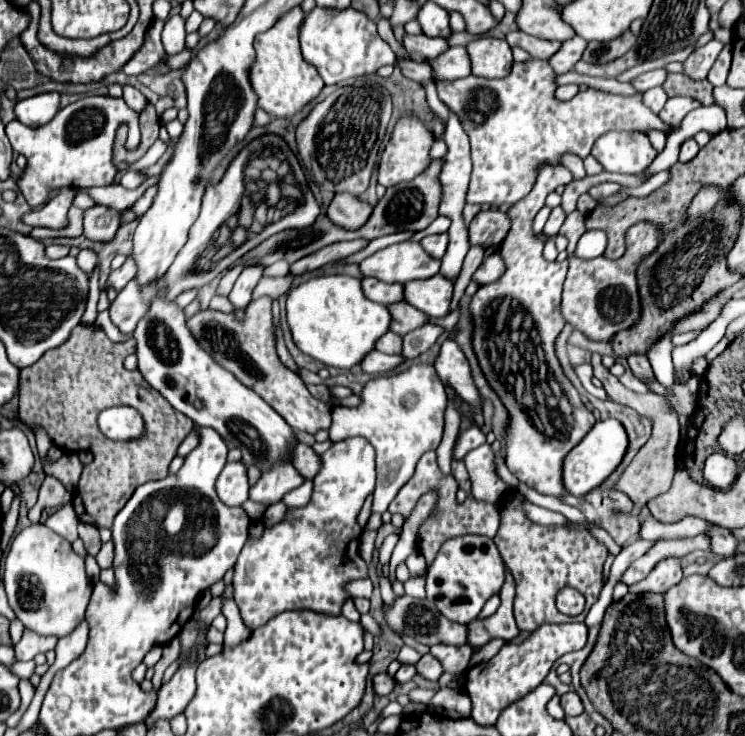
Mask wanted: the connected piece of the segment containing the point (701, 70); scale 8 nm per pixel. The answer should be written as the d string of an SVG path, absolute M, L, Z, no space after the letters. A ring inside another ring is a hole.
M712 39L710 43L706 43L704 47L696 49L682 65L684 65L684 75L688 75L690 79L706 79L710 67L714 65L718 53L722 51L722 43Z

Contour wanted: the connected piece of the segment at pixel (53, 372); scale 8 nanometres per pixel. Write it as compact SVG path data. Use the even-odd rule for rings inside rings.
M80 323L62 347L46 351L38 363L20 371L20 421L32 433L36 431L34 427L40 425L56 447L74 453L88 451L94 455L94 461L82 471L78 493L72 497L80 521L94 527L112 527L114 515L126 505L126 499L130 499L138 485L152 479L164 479L178 445L194 427L194 421L186 419L180 411L174 411L174 407L142 379L138 369L128 371L124 367L124 359L134 347L134 339L112 343L100 327ZM114 405L132 405L142 413L146 421L146 435L142 439L118 443L106 439L98 431L98 413Z

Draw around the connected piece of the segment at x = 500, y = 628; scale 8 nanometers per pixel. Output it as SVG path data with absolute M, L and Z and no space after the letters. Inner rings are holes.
M506 567L506 579L500 591L500 607L494 615L486 617L486 619L476 619L474 623L468 623L468 631L470 631L470 639L468 645L470 647L478 647L484 645L486 641L500 637L504 641L510 641L512 637L518 635L518 627L514 623L514 615L512 615L512 601L514 601L514 577L510 575L510 569Z

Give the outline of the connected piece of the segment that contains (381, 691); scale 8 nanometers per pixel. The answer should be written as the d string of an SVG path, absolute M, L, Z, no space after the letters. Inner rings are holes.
M380 673L372 681L374 681L374 691L378 695L390 695L394 691L394 685L396 685L394 677L390 677L388 673Z

